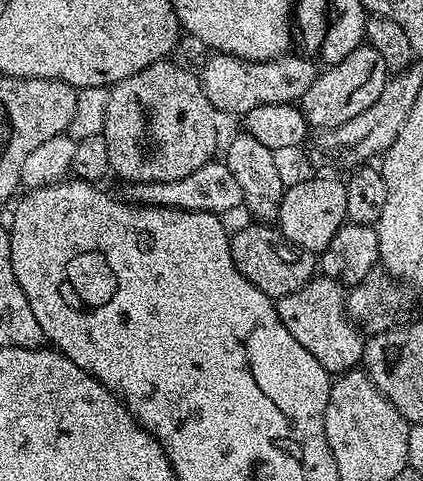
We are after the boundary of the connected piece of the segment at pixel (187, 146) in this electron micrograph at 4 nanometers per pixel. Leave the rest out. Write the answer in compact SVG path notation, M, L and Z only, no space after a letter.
M161 60L150 64L146 68L142 68L138 72L134 72L130 76L126 76L122 81L116 83L115 86L108 90L108 103L106 104L106 120L104 121L104 139L108 145L110 152L110 170L113 175L121 174L124 178L129 178L129 183L138 182L173 182L179 178L190 176L194 172L198 172L198 168L202 168L208 162L213 161L216 150L216 118L217 111L213 110L210 100L206 100L206 92L202 88L199 77L195 73L192 74L184 66L179 66L173 60Z

